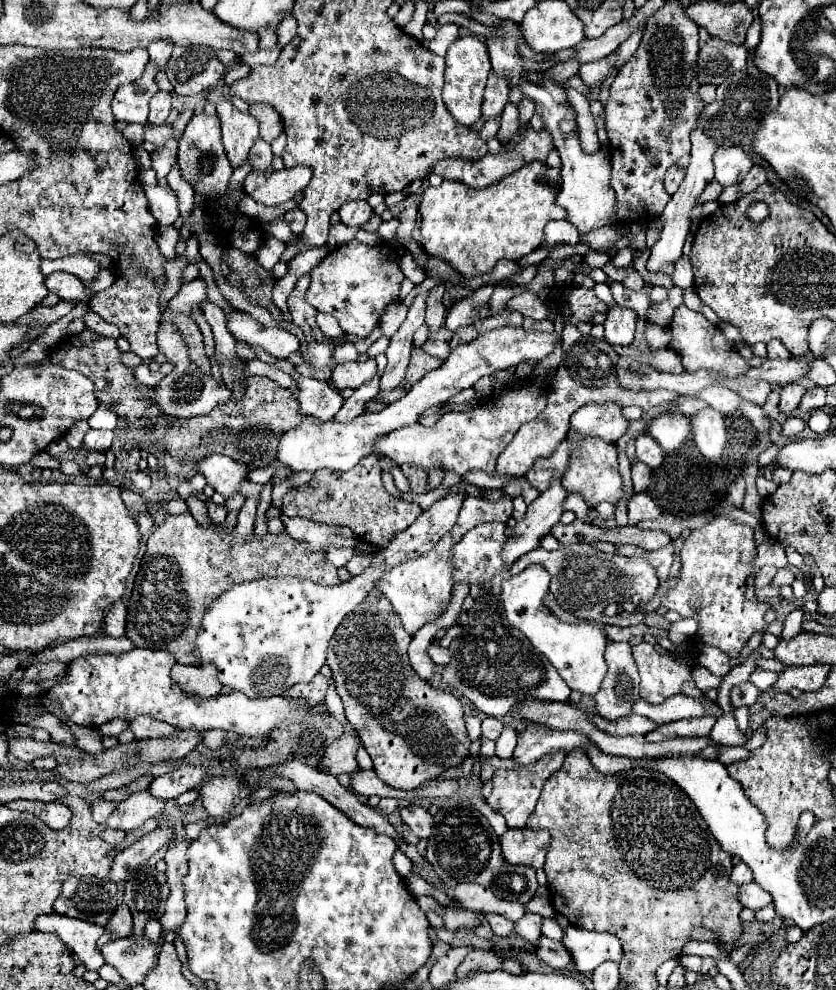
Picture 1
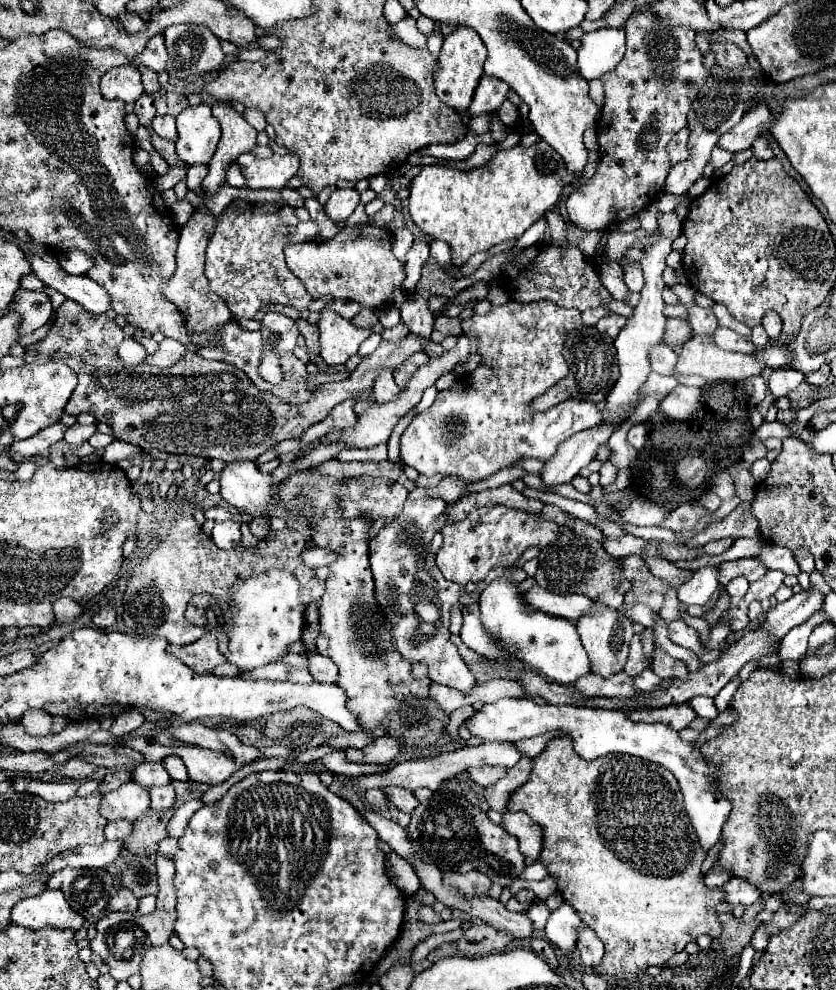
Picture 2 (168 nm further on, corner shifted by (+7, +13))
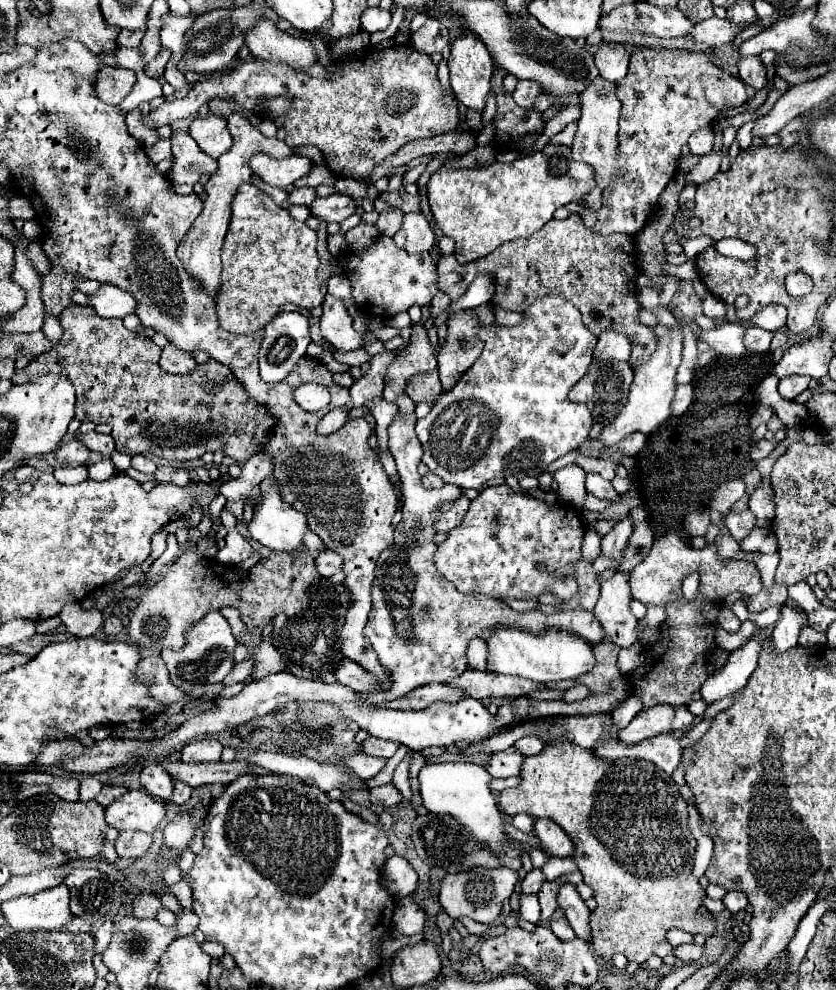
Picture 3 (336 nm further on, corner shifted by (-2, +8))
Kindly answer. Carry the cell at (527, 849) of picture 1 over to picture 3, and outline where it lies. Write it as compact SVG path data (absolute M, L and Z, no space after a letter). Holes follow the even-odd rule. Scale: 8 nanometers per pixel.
M537 818L533 826L533 836L537 836L541 850L545 850L549 856L565 858L573 854L573 842L567 838L567 834L551 820Z

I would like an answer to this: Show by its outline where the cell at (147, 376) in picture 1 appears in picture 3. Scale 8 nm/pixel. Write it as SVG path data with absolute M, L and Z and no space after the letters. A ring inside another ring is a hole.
M167 344L163 348L161 360L159 360L159 366L165 372L171 372L171 374L187 374L187 372L191 372L195 368L195 364L197 362L189 352L177 350L173 344Z

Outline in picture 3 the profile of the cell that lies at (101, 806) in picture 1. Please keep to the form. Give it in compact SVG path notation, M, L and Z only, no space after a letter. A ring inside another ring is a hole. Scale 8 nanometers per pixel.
M85 776L85 778L81 780L81 802L93 800L93 798L101 792L101 786L103 786L103 784L101 784L97 778Z

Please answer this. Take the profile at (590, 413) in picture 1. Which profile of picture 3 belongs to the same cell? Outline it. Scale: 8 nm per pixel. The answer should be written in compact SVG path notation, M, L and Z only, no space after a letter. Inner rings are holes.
M561 296L535 300L517 326L505 328L493 324L479 328L479 338L485 344L481 356L449 392L441 394L433 410L415 428L425 450L421 462L447 484L477 490L485 482L501 476L515 476L517 480L523 476L539 476L545 466L577 450L589 436L593 426L591 410L583 404L569 402L567 392L587 372L597 342L597 336L583 324L579 310Z

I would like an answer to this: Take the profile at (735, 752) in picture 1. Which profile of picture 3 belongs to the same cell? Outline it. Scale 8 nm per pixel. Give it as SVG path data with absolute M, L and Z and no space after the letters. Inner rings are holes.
M661 734L649 740L643 740L635 746L621 746L621 744L599 744L595 754L601 758L643 758L653 762L655 766L663 768L667 774L673 774L675 768L683 760L683 746L681 740L671 734Z

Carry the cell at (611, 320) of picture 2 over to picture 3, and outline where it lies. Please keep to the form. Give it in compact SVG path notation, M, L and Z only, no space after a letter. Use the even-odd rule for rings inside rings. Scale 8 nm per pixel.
M605 330L599 334L599 342L595 346L595 358L599 360L629 360L631 356L631 340L615 330Z

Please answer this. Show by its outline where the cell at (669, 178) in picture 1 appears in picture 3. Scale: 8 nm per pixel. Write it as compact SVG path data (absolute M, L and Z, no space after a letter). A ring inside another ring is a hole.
M711 126L699 128L689 138L689 150L691 150L691 154L697 154L697 156L703 156L703 154L713 152L713 144L715 144L715 136L713 136Z

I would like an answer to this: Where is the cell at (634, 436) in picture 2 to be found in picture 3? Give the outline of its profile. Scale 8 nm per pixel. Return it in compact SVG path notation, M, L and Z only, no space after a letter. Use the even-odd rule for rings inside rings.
M635 432L635 434L627 436L625 440L621 440L621 442L615 446L615 450L623 450L623 452L635 456L635 454L641 452L641 448L645 446L645 442L647 442L647 436L641 434L641 432Z

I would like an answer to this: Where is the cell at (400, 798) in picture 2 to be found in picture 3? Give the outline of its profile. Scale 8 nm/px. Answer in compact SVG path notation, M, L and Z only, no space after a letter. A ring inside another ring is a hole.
M393 784L371 788L371 802L375 802L375 804L383 804L385 808L391 808L391 806L399 806L401 800L403 800L403 796Z

